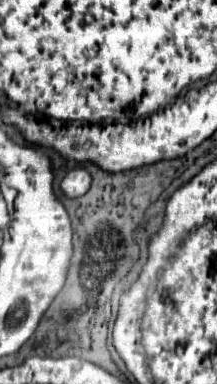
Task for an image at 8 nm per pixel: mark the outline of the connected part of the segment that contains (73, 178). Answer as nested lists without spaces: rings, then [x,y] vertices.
[[[73,169],[73,171],[69,171],[69,173],[63,177],[59,189],[61,189],[61,193],[63,193],[65,197],[77,199],[77,197],[81,197],[81,195],[87,193],[89,185],[91,185],[91,175],[89,175],[85,169]]]

